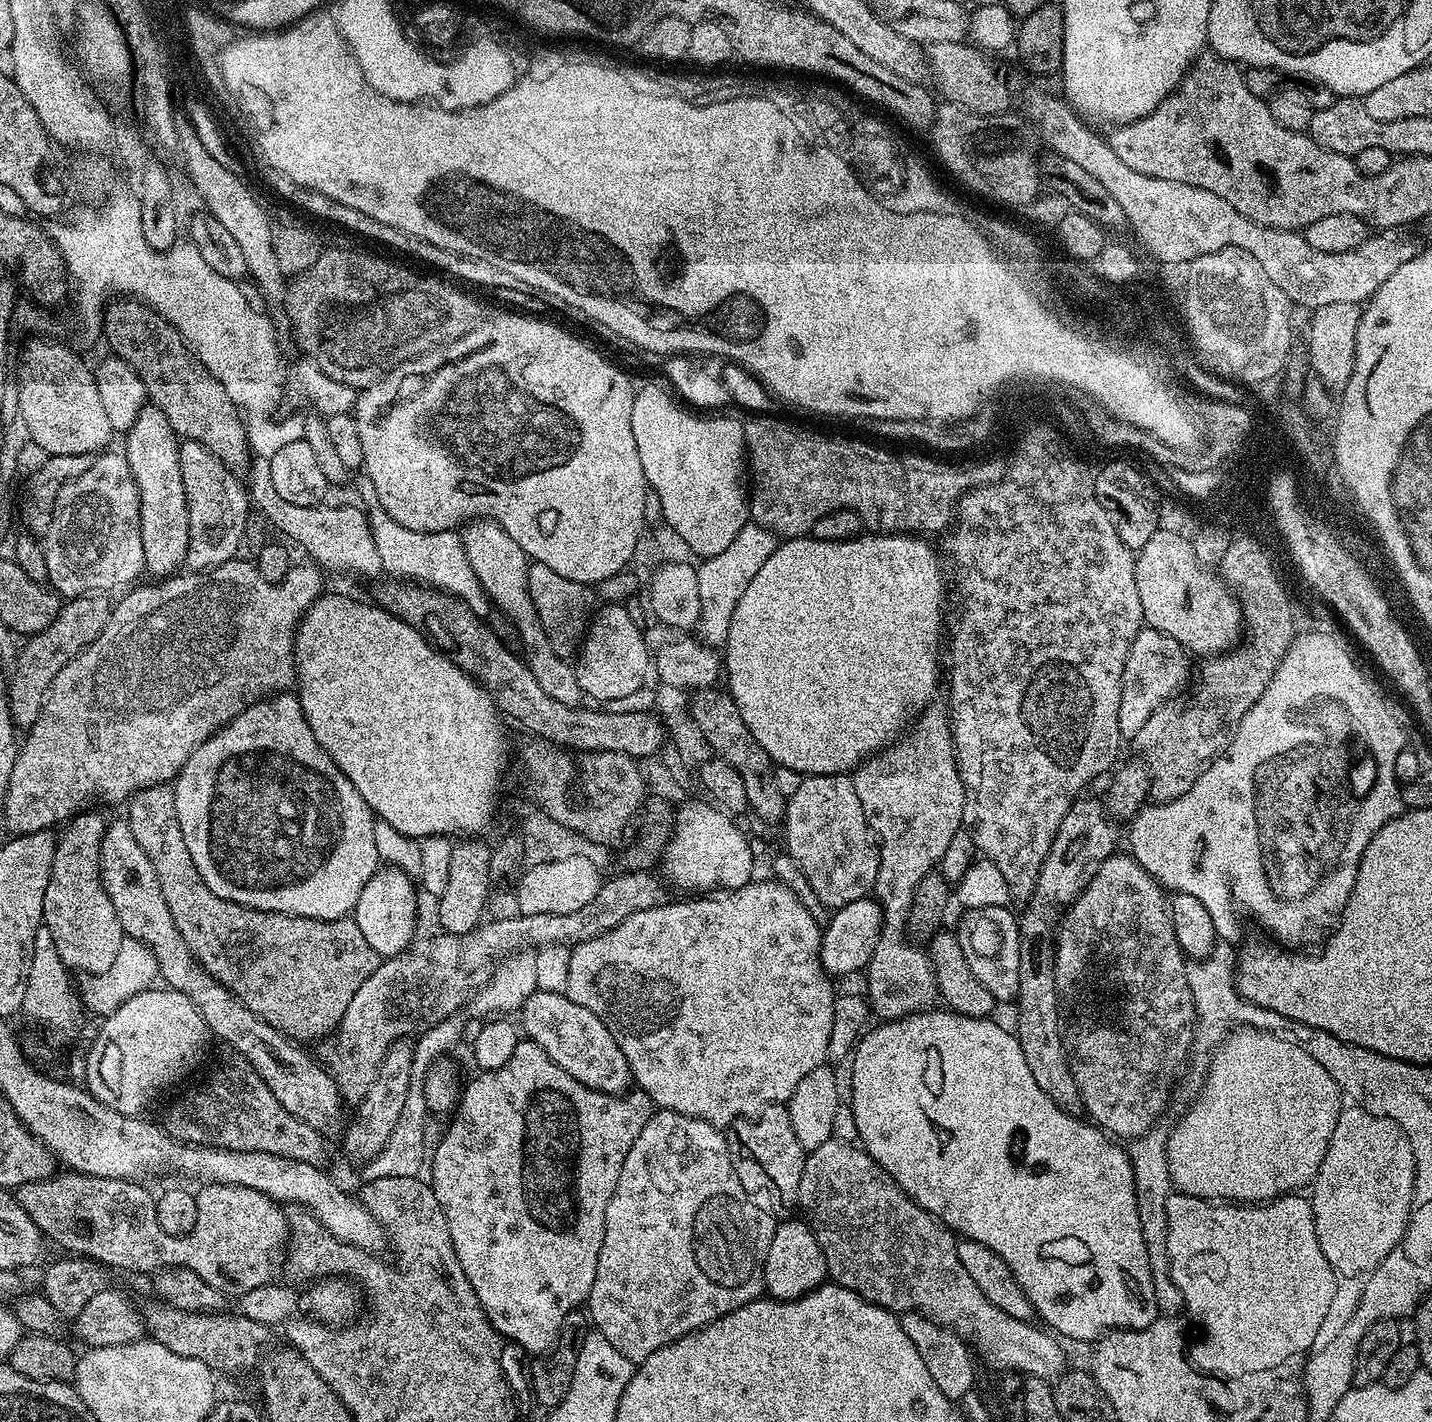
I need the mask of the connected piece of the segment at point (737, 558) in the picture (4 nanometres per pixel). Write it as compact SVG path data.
M751 522L744 524L742 530L734 537L734 542L722 550L722 554L710 556L699 561L696 573L698 574L698 598L702 598L702 610L698 625L698 636L709 647L719 649L728 641L730 618L734 618L734 606L738 606L738 598L754 582L754 574L762 570L762 562L774 554L777 537L761 524Z

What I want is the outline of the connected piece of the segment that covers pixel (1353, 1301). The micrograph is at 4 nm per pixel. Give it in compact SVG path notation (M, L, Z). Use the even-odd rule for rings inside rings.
M1346 1112L1346 1124L1344 1126L1348 1128L1348 1136L1346 1138L1350 1138L1350 1166L1340 1166L1340 1188L1332 1188L1332 1186L1310 1186L1310 1199L1312 1209L1314 1210L1314 1230L1318 1234L1318 1244L1321 1246L1322 1253L1325 1254L1326 1260L1336 1275L1336 1289L1334 1290L1333 1302L1330 1304L1329 1313L1326 1314L1326 1318L1322 1321L1319 1334L1319 1339L1324 1342L1332 1340L1337 1336L1342 1330L1342 1326L1352 1316L1360 1301L1360 1295L1364 1289L1365 1277L1372 1273L1386 1259L1390 1254L1390 1250L1394 1250L1394 1246L1398 1246L1404 1229L1408 1226L1408 1210L1412 1206L1412 1187L1416 1184L1416 1163L1414 1162L1412 1143L1404 1140L1404 1136L1400 1134L1399 1128L1396 1128L1394 1124L1389 1124L1388 1120L1377 1120L1376 1117L1366 1116L1363 1112Z

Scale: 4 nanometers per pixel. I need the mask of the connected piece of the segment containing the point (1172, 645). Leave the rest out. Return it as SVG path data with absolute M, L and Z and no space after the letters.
M1141 628L1138 638L1134 638L1130 646L1122 674L1122 702L1118 710L1121 737L1135 737L1146 718L1177 695L1176 691L1188 680L1187 658L1186 649L1174 638L1162 634L1157 628Z

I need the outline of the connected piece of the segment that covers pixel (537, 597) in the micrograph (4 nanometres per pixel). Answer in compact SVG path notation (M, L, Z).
M535 562L528 565L528 589L534 602L534 610L542 622L542 630L546 630L546 638L550 638L552 649L559 656L575 657L597 607L597 593L589 585L570 582L570 578L562 578L562 574L550 570L550 566Z

